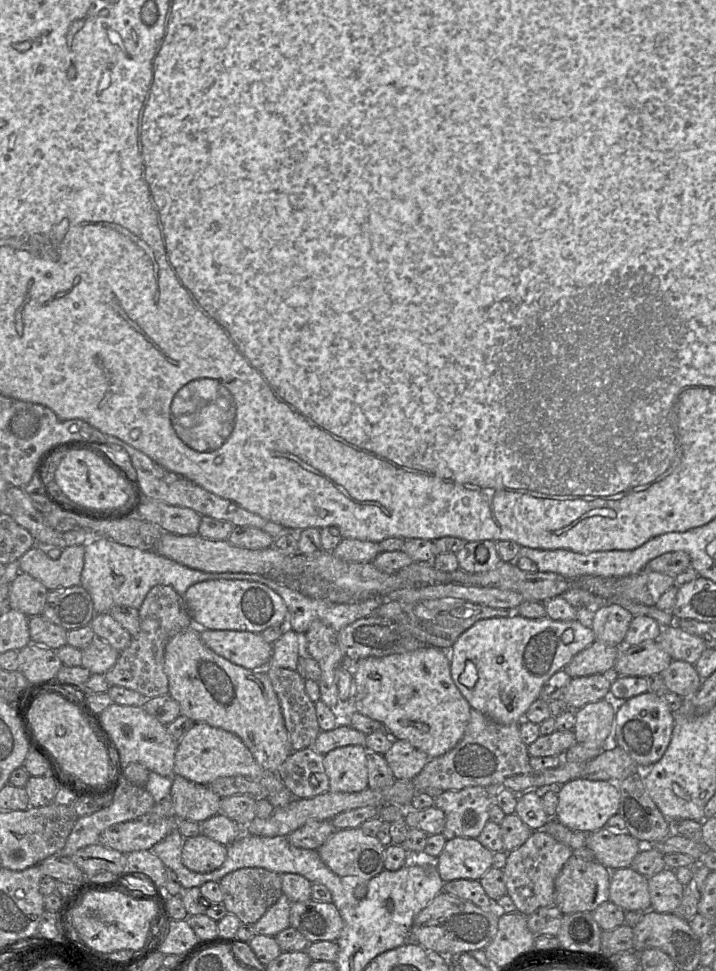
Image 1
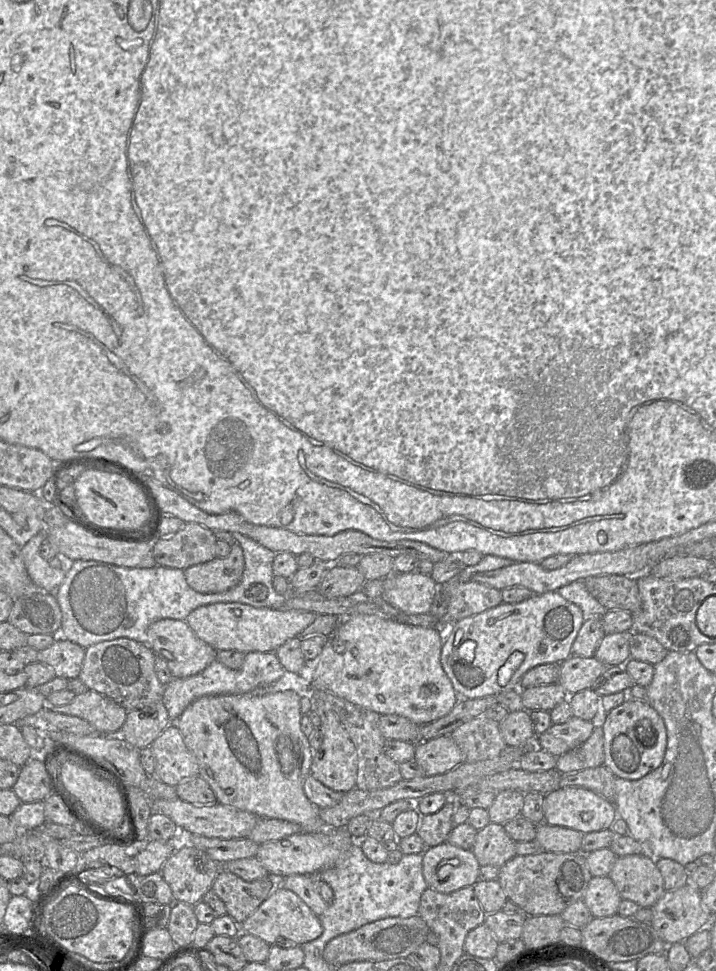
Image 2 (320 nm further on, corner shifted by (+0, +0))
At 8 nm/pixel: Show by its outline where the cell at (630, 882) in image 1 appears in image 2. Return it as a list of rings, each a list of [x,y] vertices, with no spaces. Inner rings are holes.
[[[609,876],[592,877],[582,899],[595,918],[618,913],[622,898]]]

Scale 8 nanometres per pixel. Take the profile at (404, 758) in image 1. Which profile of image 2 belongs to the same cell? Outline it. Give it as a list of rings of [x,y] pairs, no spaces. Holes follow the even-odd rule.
[[[442,735],[416,744],[413,760],[422,768],[425,776],[434,776],[444,774],[463,763],[463,753],[450,735]]]

